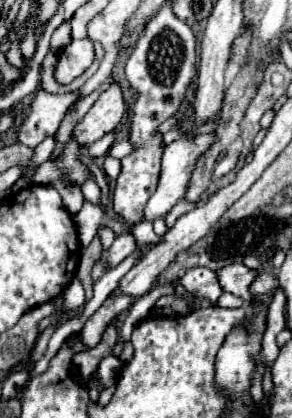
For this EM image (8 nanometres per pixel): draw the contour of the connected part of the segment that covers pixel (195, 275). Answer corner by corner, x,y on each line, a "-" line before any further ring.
190,268
182,278
180,284
196,296
204,296
206,300
210,300
212,304
218,302
218,298
222,296
222,286
218,282
218,276
214,270
208,268

